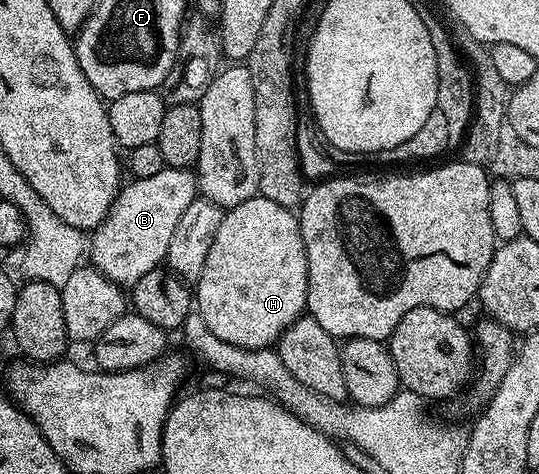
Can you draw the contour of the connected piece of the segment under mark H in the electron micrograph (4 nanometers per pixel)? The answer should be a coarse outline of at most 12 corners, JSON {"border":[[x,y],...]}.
{"border":[[230,207],[193,302],[225,344],[274,347],[307,309],[296,211]]}

